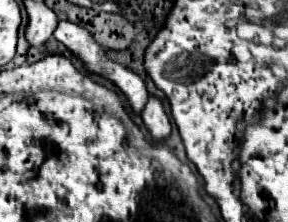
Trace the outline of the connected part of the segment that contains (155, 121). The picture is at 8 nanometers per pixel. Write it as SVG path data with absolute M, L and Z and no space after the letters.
M149 97L147 105L141 113L141 119L155 143L167 141L167 137L171 135L171 123L169 123L169 117L165 115L165 109L157 97Z

